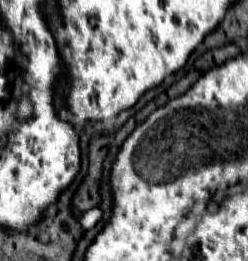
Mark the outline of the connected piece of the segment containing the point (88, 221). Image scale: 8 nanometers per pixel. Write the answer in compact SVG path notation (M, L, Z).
M91 208L91 210L87 210L85 214L81 214L79 224L81 224L83 230L89 230L89 228L93 228L99 220L101 220L101 210L99 210L99 208Z

